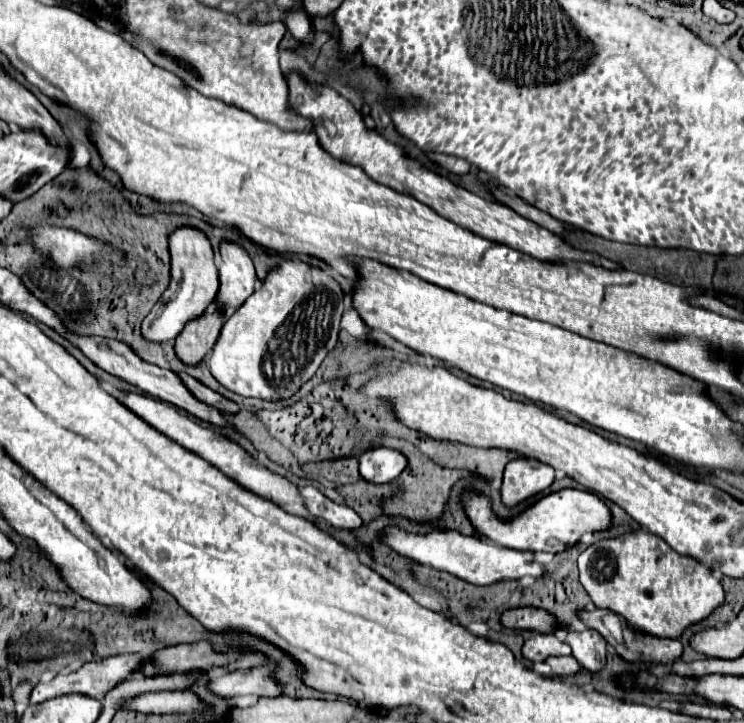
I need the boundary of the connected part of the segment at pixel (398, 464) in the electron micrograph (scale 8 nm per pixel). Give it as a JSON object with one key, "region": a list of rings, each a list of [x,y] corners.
{"region":[[[373,447],[363,453],[361,475],[373,483],[391,483],[405,469],[407,457],[389,447]]]}

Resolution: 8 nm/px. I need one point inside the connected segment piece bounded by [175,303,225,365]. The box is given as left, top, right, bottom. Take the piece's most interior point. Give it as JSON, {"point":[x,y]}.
{"point":[197,339]}

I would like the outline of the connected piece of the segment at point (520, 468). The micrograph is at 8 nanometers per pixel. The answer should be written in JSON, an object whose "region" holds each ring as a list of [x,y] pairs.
{"region":[[[529,457],[511,459],[505,467],[501,497],[505,505],[515,505],[525,501],[527,497],[537,495],[539,491],[547,489],[553,483],[555,469],[547,463]]]}

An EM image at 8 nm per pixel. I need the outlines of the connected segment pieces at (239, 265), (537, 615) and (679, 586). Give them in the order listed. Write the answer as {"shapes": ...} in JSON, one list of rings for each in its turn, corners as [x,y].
{"shapes":[[[[223,241],[219,247],[219,295],[217,305],[227,311],[227,317],[233,315],[233,311],[255,291],[255,265],[249,257],[249,253],[233,241]]],[[[515,607],[505,609],[501,613],[501,625],[505,629],[519,629],[519,631],[533,631],[533,633],[549,633],[559,631],[561,625],[555,615],[539,607]]],[[[645,529],[627,531],[615,539],[601,539],[593,543],[579,555],[579,573],[581,585],[595,607],[611,609],[623,615],[631,627],[657,637],[679,637],[687,625],[705,619],[725,599],[721,583],[713,577],[713,571],[709,571],[705,563],[697,563],[693,557],[673,551],[661,537]]]]}

